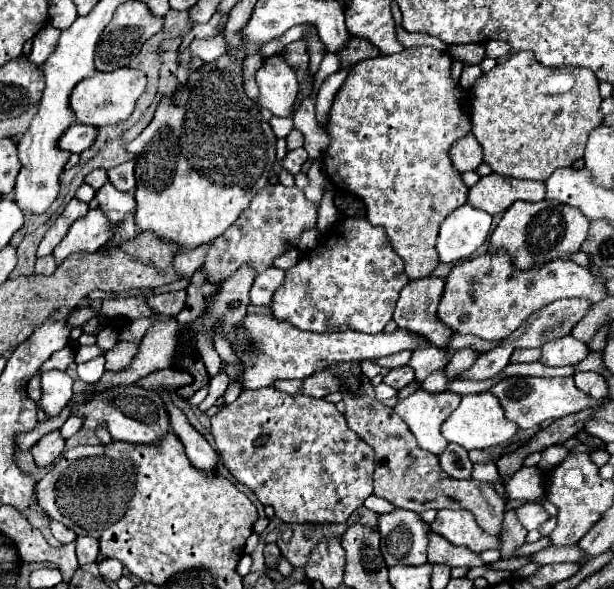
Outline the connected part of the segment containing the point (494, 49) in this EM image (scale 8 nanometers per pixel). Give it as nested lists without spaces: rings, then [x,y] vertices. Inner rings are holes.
[[[490,41],[490,43],[486,43],[486,55],[494,57],[494,59],[506,55],[510,49],[512,49],[512,45],[504,43],[504,41]]]

